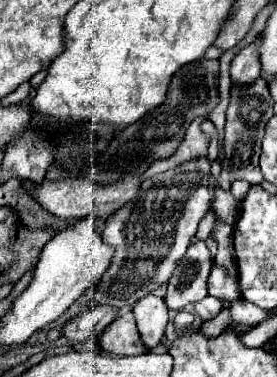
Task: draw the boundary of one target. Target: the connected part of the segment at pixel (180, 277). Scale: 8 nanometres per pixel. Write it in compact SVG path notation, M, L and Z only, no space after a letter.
M205 243L189 245L185 257L177 263L165 293L165 305L171 311L181 311L195 305L207 295L207 277L213 267L213 255Z

